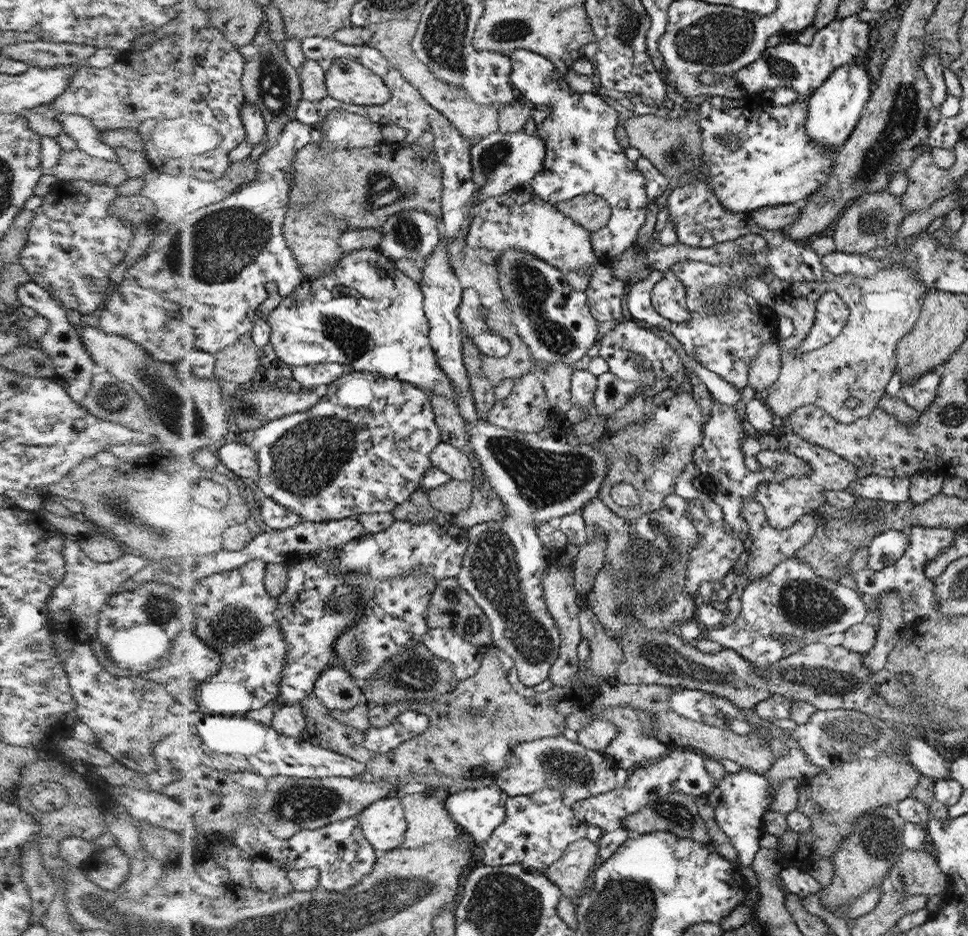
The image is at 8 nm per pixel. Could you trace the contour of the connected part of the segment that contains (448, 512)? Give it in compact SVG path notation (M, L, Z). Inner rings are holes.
M450 480L450 483L429 492L430 504L443 518L456 516L473 503L473 485L470 481Z

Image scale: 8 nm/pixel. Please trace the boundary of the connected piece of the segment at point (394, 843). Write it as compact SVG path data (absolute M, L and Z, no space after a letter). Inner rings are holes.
M392 795L364 809L361 827L365 836L383 855L403 846L408 832L406 811L402 809L401 795Z

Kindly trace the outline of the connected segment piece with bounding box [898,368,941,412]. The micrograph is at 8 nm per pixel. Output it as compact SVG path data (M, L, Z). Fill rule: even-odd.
M934 368L913 383L902 383L898 395L918 412L928 411L936 399L940 382L940 370Z

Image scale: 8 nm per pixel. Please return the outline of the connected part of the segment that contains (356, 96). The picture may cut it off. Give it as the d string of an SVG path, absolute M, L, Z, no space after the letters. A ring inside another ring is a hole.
M336 59L327 76L330 97L350 105L384 105L394 98L384 78L361 61Z

